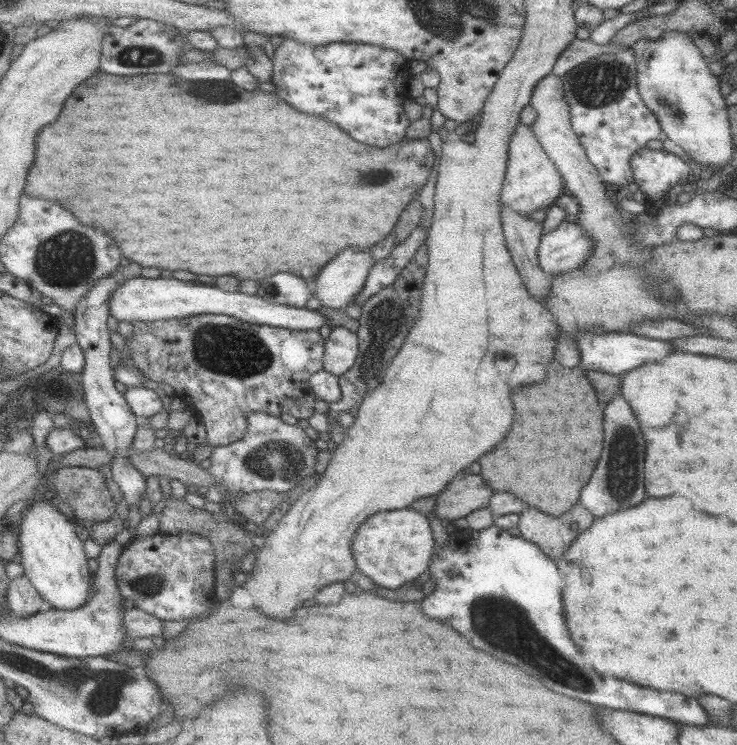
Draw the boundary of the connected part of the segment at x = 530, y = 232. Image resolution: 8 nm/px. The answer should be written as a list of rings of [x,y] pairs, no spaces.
[[[500,204],[500,212],[502,216],[500,221],[502,224],[502,233],[504,236],[505,246],[509,251],[511,262],[517,269],[519,278],[523,283],[524,289],[531,295],[531,299],[539,302],[543,301],[549,294],[552,275],[542,271],[537,262],[537,249],[541,240],[542,225],[533,222],[525,215],[520,215],[507,205]]]

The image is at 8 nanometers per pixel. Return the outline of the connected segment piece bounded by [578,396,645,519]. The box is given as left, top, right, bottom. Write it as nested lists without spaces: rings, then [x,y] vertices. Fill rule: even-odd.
[[[617,396],[603,410],[603,452],[593,474],[581,488],[581,498],[578,500],[594,519],[615,512],[619,508],[635,506],[645,498],[643,450],[645,450],[645,442],[635,422],[635,416],[629,412],[629,406],[623,402],[623,397]],[[629,458],[635,458],[635,466]]]

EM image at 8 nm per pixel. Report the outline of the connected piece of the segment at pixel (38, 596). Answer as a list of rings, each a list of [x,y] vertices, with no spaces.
[[[25,573],[11,582],[7,601],[11,614],[20,617],[37,614],[47,607],[43,595],[33,586]]]

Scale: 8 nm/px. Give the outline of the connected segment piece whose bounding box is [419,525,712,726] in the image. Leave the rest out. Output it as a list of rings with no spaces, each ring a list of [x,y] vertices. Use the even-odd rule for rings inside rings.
[[[489,526],[475,531],[463,528],[448,535],[446,543],[434,546],[431,555],[431,568],[427,568],[435,590],[423,598],[419,604],[423,614],[431,620],[439,620],[449,624],[455,632],[459,632],[473,648],[483,650],[507,664],[521,668],[525,674],[537,678],[543,686],[563,696],[583,700],[597,706],[607,706],[617,710],[630,710],[669,719],[673,722],[688,725],[711,725],[711,716],[702,706],[691,697],[679,692],[665,692],[652,688],[641,688],[631,682],[617,680],[613,676],[597,674],[591,665],[580,654],[578,648],[571,644],[569,634],[565,630],[563,608],[561,608],[561,594],[559,586],[563,586],[562,576],[557,570],[555,562],[551,560],[536,544],[523,537],[511,536],[497,526]]]

